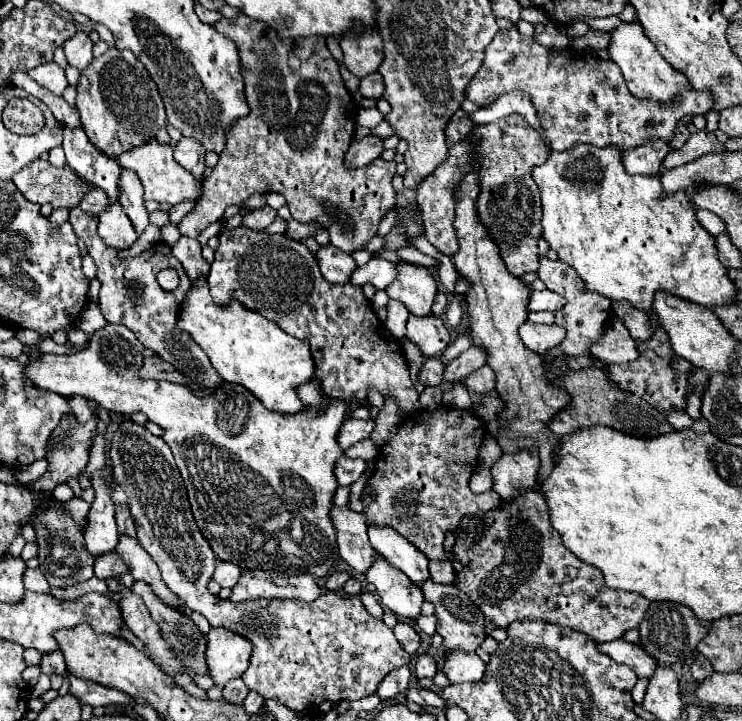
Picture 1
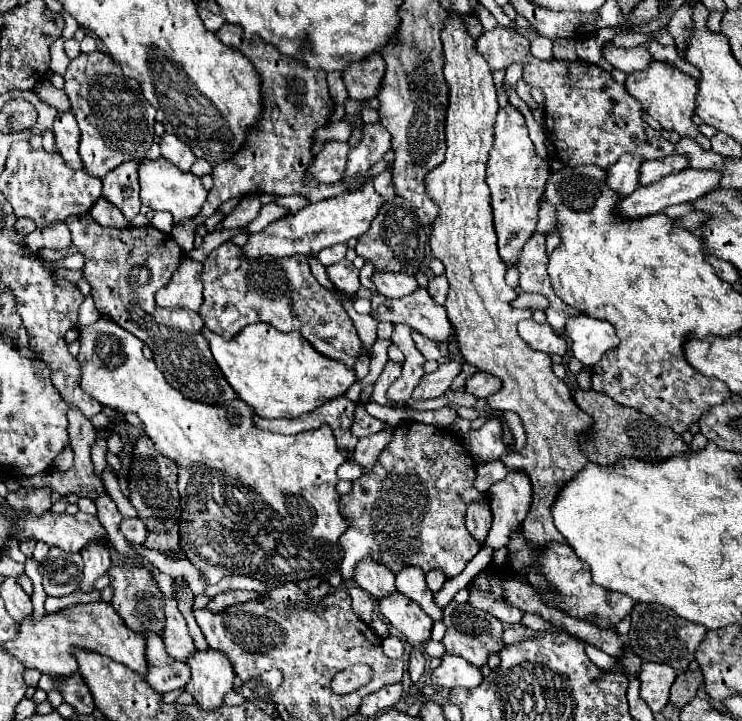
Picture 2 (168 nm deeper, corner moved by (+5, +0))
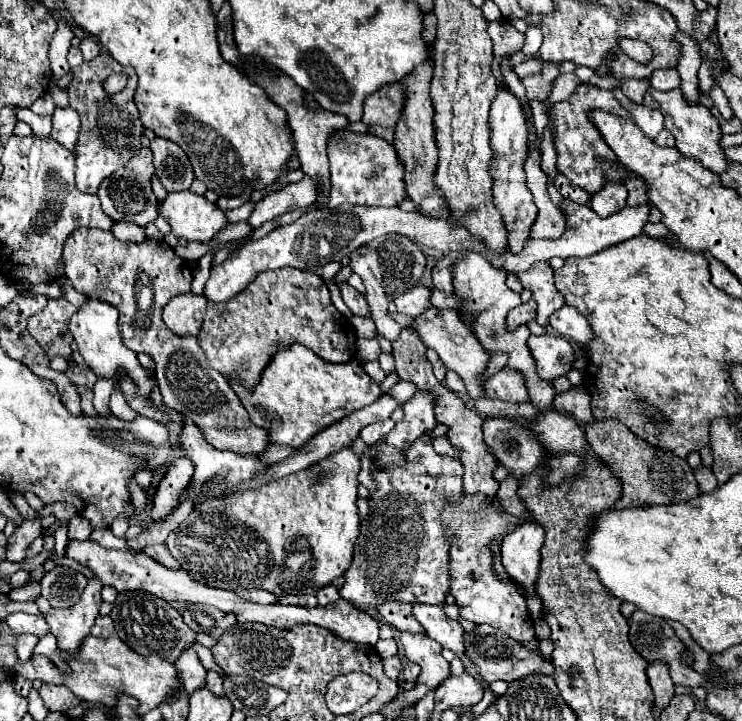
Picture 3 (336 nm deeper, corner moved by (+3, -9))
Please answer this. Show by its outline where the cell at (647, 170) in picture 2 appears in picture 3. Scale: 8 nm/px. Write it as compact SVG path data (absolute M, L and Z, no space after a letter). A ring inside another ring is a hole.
M636 175L628 177L626 189L628 189L628 205L648 203L648 185L644 183L644 179L640 179Z

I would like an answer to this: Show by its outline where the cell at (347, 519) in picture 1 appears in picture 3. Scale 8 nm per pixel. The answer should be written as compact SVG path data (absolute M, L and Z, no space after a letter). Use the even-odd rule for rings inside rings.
M388 601L388 603L380 603L380 607L376 607L376 611L380 613L380 617L400 629L400 631L424 631L422 625L412 617L412 605L410 603L396 603L396 601Z

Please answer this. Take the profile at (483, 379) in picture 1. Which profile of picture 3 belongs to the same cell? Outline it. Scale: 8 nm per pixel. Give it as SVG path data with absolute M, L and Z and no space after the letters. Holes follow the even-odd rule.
M502 369L490 379L484 381L484 395L486 399L504 399L504 401L528 401L528 391L524 387L524 377L518 371Z

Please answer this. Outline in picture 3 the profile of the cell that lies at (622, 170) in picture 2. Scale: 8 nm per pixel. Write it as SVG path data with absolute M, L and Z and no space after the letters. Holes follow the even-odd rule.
M606 183L592 199L590 199L590 207L600 215L600 217L608 217L616 211L620 211L622 207L626 207L626 187L616 187L616 183Z

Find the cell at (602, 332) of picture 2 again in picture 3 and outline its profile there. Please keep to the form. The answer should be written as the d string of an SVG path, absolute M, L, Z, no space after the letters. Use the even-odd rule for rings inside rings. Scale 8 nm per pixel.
M564 305L560 311L556 311L552 315L550 327L554 331L558 331L562 337L578 343L584 349L584 353L588 355L588 343L594 341L594 335L592 335L592 329L588 327L588 321L576 309Z

